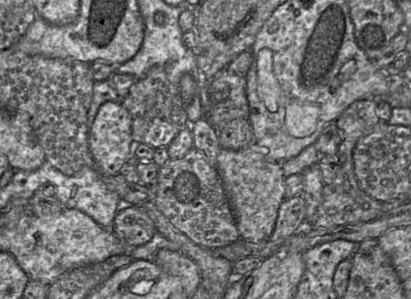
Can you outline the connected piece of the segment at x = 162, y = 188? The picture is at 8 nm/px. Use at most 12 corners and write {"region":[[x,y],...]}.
{"region":[[194,147],[159,169],[154,204],[204,248],[240,238],[215,165]]}

